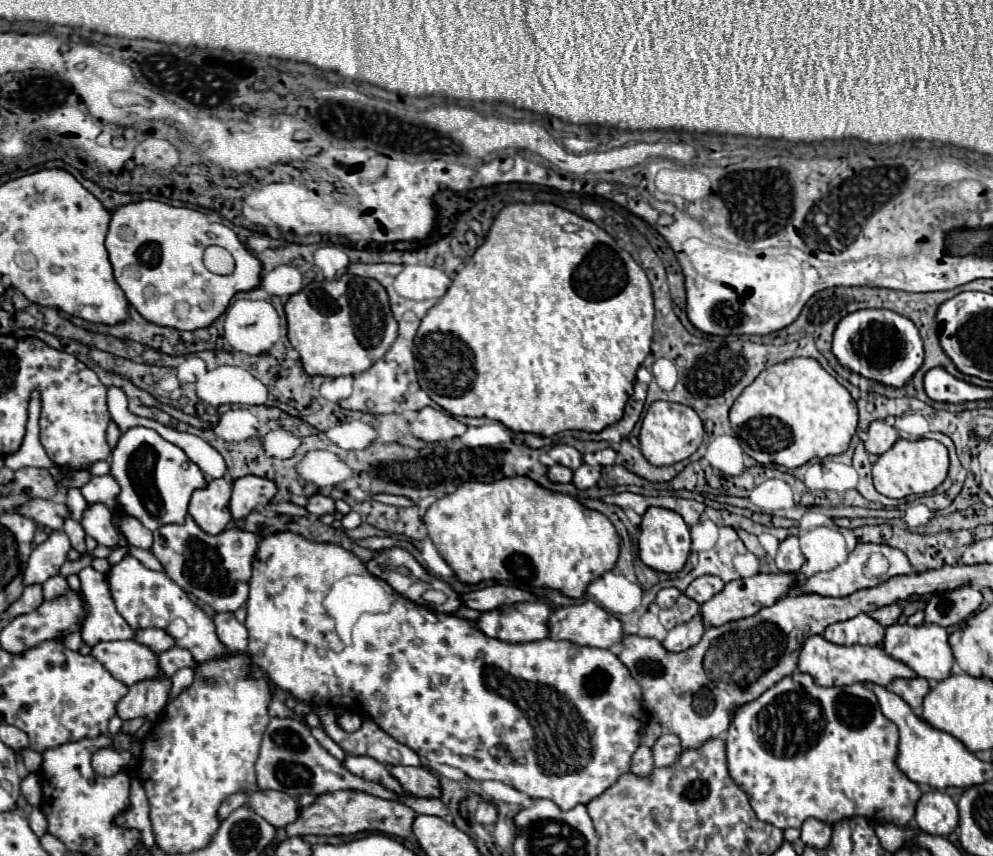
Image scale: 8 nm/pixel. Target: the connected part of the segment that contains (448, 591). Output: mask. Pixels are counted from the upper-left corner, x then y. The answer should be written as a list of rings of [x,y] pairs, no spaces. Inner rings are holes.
[[[388,548],[388,554],[382,552],[382,554],[378,554],[376,558],[372,558],[370,562],[366,562],[366,568],[368,568],[370,574],[374,574],[376,578],[382,578],[382,580],[388,582],[398,594],[406,596],[408,600],[412,600],[412,602],[416,602],[416,604],[432,606],[430,602],[426,602],[426,600],[422,598],[422,594],[428,592],[428,590],[440,590],[440,592],[444,592],[444,594],[448,596],[448,600],[446,600],[444,604],[438,604],[438,612],[448,612],[448,614],[452,614],[452,612],[456,612],[456,610],[462,606],[460,594],[458,594],[448,582],[444,582],[444,580],[432,576],[428,570],[424,570],[424,568],[418,564],[418,560],[416,560],[412,554],[408,554],[408,552],[402,550],[402,548]],[[384,556],[388,556],[386,562],[384,562]]]

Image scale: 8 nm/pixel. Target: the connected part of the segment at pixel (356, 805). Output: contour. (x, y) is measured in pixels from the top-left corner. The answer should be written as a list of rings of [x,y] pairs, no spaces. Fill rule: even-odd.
[[[340,790],[340,792],[326,792],[326,794],[318,794],[316,800],[310,806],[302,806],[298,812],[296,822],[286,826],[288,836],[304,836],[304,834],[324,834],[324,836],[334,836],[334,834],[358,834],[358,832],[382,832],[382,834],[390,834],[390,836],[400,836],[406,838],[412,834],[412,820],[416,818],[416,812],[400,802],[392,802],[392,800],[384,800],[366,792],[358,792],[358,790]],[[324,810],[330,810],[332,814],[336,814],[336,818],[340,820],[340,824],[332,824],[332,826],[308,826],[306,820],[312,816],[322,814]]]

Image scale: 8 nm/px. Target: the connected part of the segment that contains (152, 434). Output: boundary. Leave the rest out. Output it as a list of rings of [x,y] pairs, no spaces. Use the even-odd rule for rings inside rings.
[[[142,426],[120,436],[110,456],[110,474],[120,484],[118,504],[122,510],[152,532],[164,524],[182,524],[192,492],[206,486],[202,470],[178,446],[164,440],[156,430]]]

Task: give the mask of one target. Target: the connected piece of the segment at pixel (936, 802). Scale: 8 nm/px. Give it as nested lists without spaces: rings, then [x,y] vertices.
[[[930,790],[920,796],[916,804],[914,822],[926,834],[948,836],[958,826],[956,802],[944,792]]]

